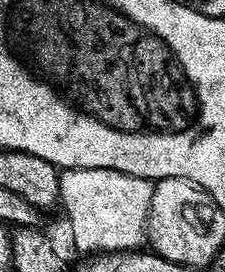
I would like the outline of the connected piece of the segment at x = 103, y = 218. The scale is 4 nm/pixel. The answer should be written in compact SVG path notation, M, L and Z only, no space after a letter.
M111 168L61 170L59 202L69 213L69 230L82 255L116 254L144 247L153 182Z

